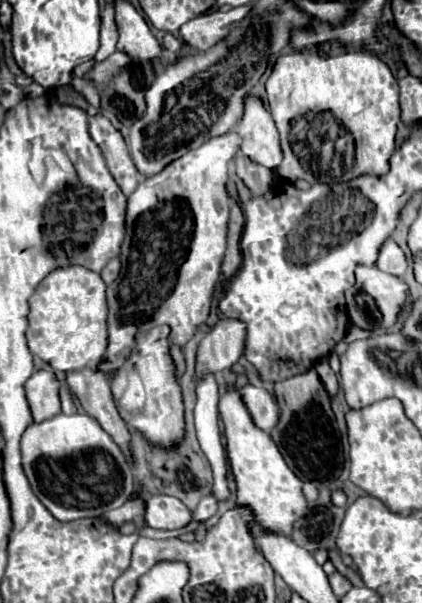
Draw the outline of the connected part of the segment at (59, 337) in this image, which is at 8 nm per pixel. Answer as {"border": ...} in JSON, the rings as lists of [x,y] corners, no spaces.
{"border":[[[66,267],[52,271],[30,297],[28,347],[32,355],[46,361],[56,371],[78,371],[90,361],[100,363],[108,349],[108,303],[106,283],[86,267]]]}

